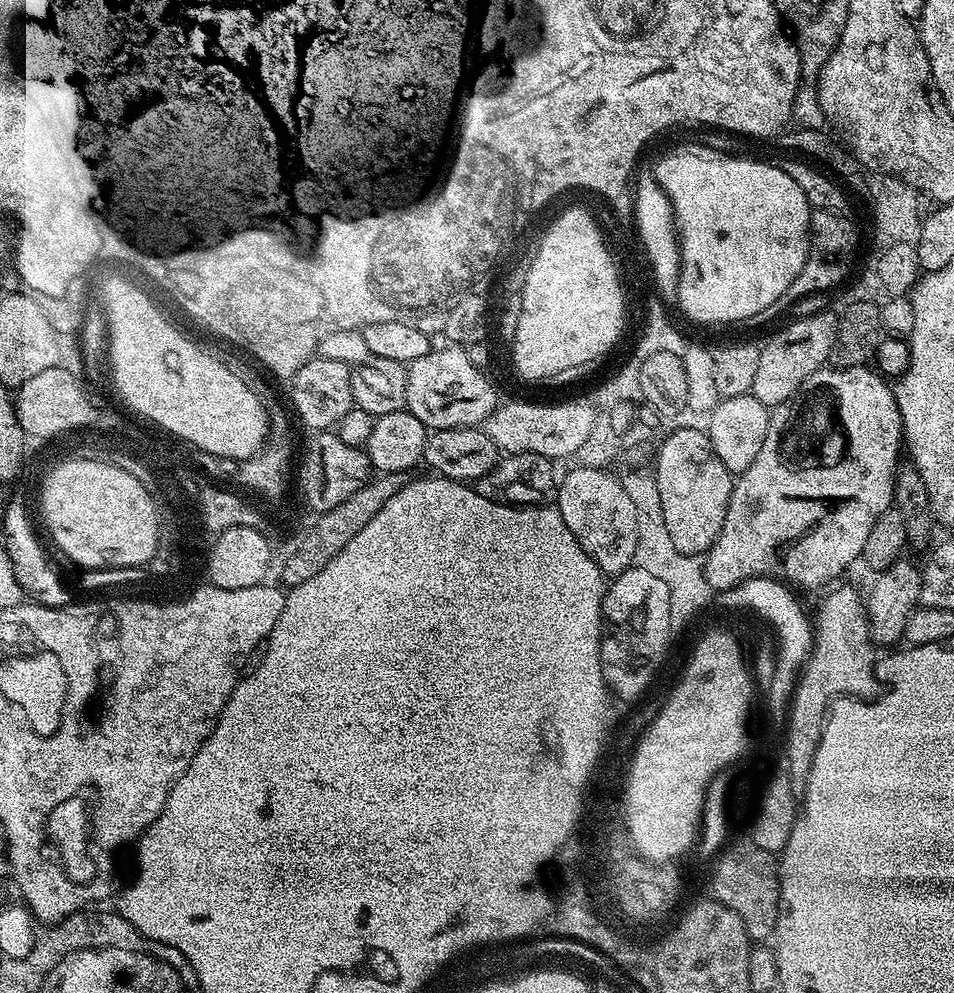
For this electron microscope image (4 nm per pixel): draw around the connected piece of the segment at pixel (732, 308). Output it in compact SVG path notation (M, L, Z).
M701 149L678 150L674 157L664 159L659 163L662 191L668 195L675 216L675 230L678 233L680 254L683 260L682 268L682 303L688 307L700 320L712 320L716 326L723 326L731 322L736 316L752 316L756 308L768 308L771 304L781 303L784 300L786 290L798 274L802 274L802 266L808 261L808 241L810 239L810 205L806 194L798 190L798 182L790 178L790 174L784 173L775 163L761 167L746 158L723 159L717 151L704 153Z

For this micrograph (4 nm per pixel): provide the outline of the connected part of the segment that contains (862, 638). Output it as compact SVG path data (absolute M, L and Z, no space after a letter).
M835 588L814 613L812 652L795 681L795 693L790 701L796 705L796 720L786 720L786 726L792 729L792 739L786 742L790 761L805 773L812 768L830 701L842 696L870 701L882 692L876 681L878 656L872 653L874 641L868 630L865 597L852 588Z

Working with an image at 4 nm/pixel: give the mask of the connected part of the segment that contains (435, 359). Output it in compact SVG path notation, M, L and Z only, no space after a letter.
M446 346L439 352L433 350L427 352L422 358L413 360L407 365L408 385L406 386L406 410L418 418L425 428L435 430L438 428L474 428L483 425L488 415L498 406L496 400L496 388L484 377L481 369L471 364L460 346Z

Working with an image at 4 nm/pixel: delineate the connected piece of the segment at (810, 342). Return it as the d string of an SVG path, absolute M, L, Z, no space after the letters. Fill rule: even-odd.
M816 312L774 333L767 342L761 345L751 395L769 408L788 400L810 374L816 372L831 359L835 351L838 328L837 313Z

